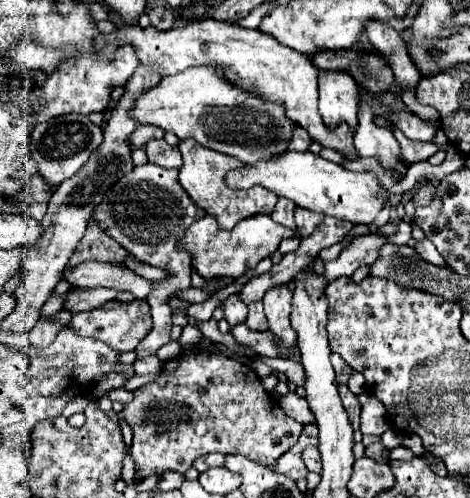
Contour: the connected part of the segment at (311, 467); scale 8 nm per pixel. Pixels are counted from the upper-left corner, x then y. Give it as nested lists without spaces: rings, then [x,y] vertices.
[[[306,447],[302,459],[304,459],[308,471],[320,473],[320,451],[318,451],[318,447]]]

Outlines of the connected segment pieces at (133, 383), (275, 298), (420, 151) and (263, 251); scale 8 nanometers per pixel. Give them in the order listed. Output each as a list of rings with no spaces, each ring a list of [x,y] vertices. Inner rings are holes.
[[[159,372],[156,374],[150,374],[150,375],[144,375],[144,376],[135,375],[133,376],[133,378],[126,381],[126,383],[124,384],[124,388],[128,389],[129,391],[134,391],[140,388],[141,386],[144,386],[148,383],[153,382],[158,375],[159,375]]]
[[[288,285],[272,287],[264,295],[264,311],[268,317],[270,331],[278,337],[278,341],[286,347],[296,343],[296,331],[290,323],[290,305],[292,305],[292,291]]]
[[[394,129],[394,137],[398,139],[400,143],[400,149],[402,149],[402,159],[412,165],[416,161],[426,161],[428,157],[432,157],[436,151],[440,151],[438,145],[434,143],[416,143],[416,141],[410,141],[408,137],[404,137],[404,133],[400,133],[398,129]]]
[[[204,215],[194,225],[188,227],[186,235],[180,241],[180,249],[192,255],[192,267],[204,279],[208,279],[208,281],[218,279],[218,277],[238,279],[246,271],[254,269],[264,257],[270,257],[278,249],[280,241],[284,237],[294,237],[294,231],[280,227],[278,223],[274,223],[270,219],[270,215],[248,217],[248,219],[240,221],[232,231],[220,231],[216,219],[212,219],[212,215]],[[240,231],[242,231],[242,235],[238,235]],[[244,231],[246,233],[250,231],[252,235],[244,235]]]

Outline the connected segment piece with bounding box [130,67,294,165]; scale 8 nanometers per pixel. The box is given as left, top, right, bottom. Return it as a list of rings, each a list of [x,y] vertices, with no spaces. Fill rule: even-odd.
[[[190,67],[178,75],[162,77],[156,87],[144,91],[136,99],[130,115],[140,125],[172,131],[180,139],[192,137],[204,147],[232,155],[246,165],[284,153],[294,127],[282,103],[268,103],[232,87],[226,77],[210,67]]]

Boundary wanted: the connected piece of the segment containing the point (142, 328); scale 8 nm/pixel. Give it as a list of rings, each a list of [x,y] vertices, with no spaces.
[[[134,299],[130,303],[122,303],[122,301],[108,301],[106,305],[92,309],[92,311],[84,311],[84,313],[76,313],[70,321],[72,329],[80,335],[80,337],[92,337],[92,339],[100,339],[106,345],[110,345],[114,351],[134,351],[136,345],[150,333],[152,329],[152,317],[150,317],[150,307],[144,299]]]

